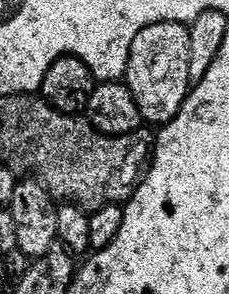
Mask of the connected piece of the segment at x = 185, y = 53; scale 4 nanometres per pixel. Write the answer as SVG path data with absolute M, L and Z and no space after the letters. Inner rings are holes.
M181 22L152 24L132 40L128 68L124 79L126 87L136 96L143 123L171 122L186 103L192 83L190 80L190 27Z

